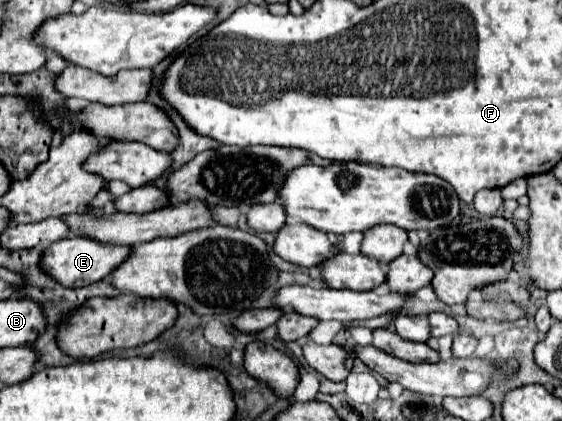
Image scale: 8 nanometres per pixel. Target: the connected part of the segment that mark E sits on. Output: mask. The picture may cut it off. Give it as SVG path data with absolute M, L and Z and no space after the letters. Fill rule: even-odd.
M68 237L54 245L50 245L42 255L42 267L46 273L50 273L56 281L60 281L64 287L86 287L92 285L112 273L118 263L126 261L130 257L130 251L134 247L130 245L110 245L110 243L98 243L96 239L84 239L84 237Z

